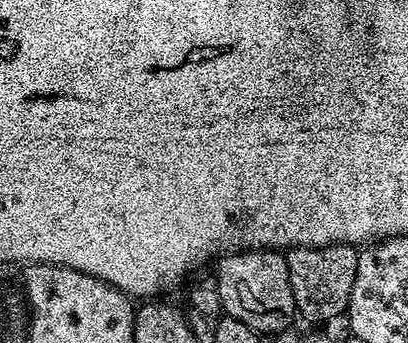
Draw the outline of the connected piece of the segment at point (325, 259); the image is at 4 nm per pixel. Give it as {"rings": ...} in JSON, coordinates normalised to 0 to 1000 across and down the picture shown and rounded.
{"rings":[[[794,714],[792,720],[721,720],[699,738],[703,767],[703,802],[713,813],[713,860],[723,860],[723,895],[740,927],[750,924],[757,936],[816,936],[826,921],[843,915],[855,895],[860,848],[870,837],[870,790],[880,790],[880,726],[870,714]]]}

